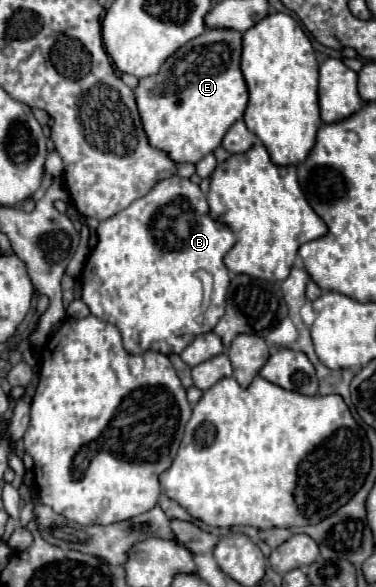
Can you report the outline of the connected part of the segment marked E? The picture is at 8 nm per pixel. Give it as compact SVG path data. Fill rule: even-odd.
M207 29L203 35L185 43L179 51L175 51L157 71L157 75L143 77L135 89L135 101L141 115L141 125L145 127L145 135L149 145L165 151L175 163L193 163L197 165L205 155L213 153L225 131L243 117L247 107L247 85L239 69L241 57L241 33L233 29Z

